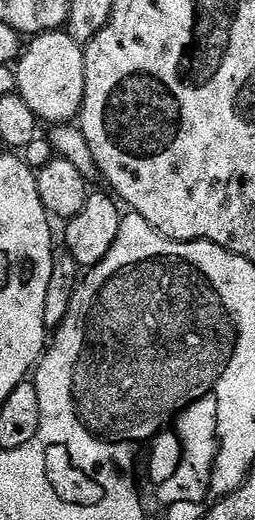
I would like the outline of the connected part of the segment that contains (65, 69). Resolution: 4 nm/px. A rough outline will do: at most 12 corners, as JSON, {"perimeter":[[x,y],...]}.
{"perimeter":[[44,32],[16,61],[17,92],[46,125],[81,115],[85,49]]}

